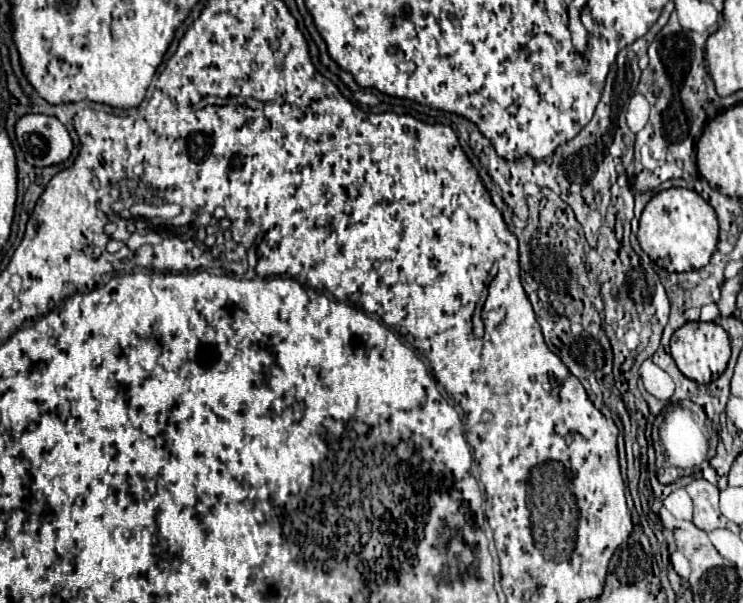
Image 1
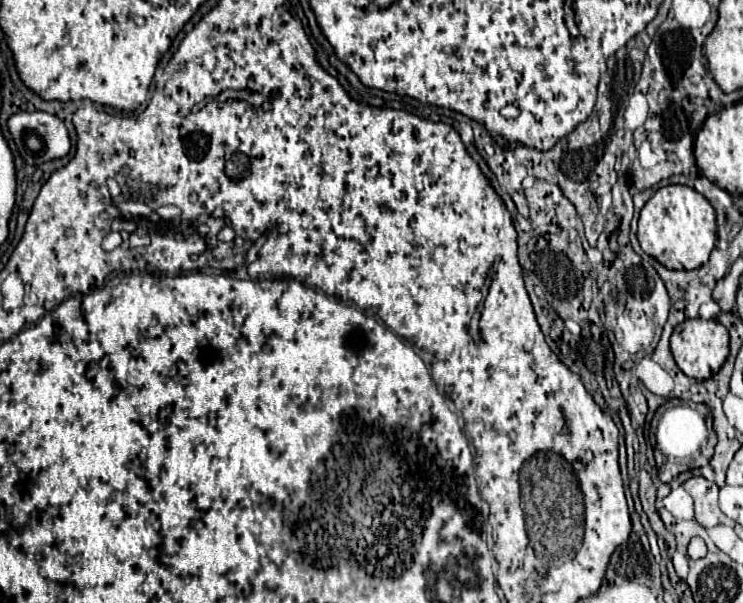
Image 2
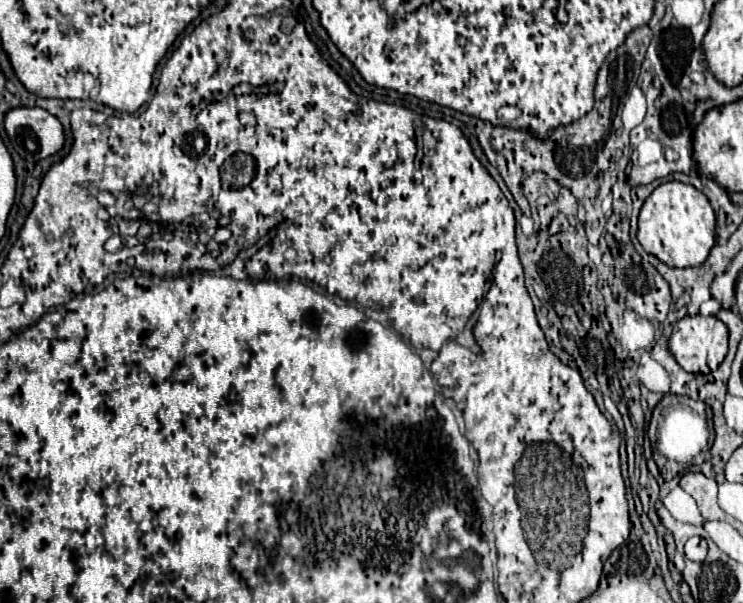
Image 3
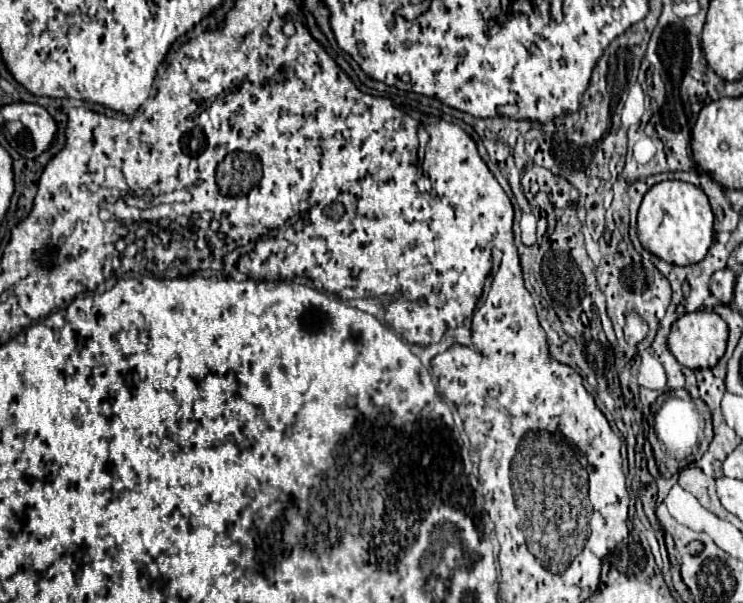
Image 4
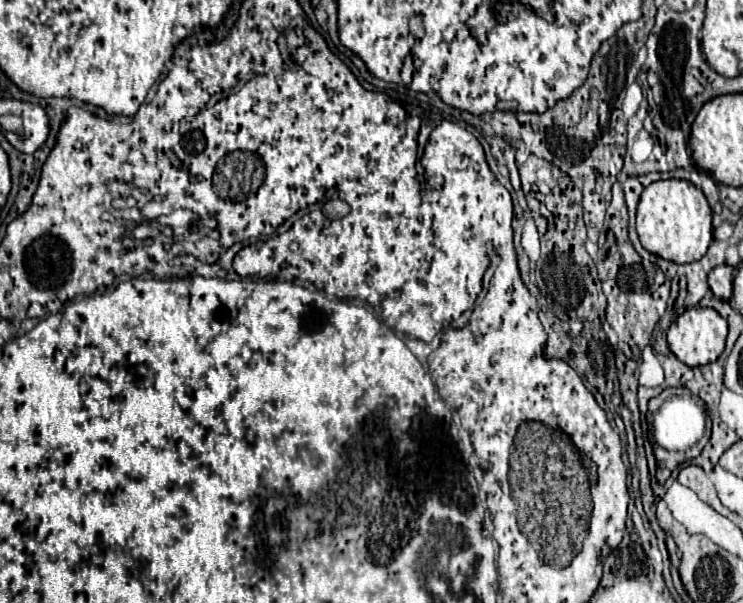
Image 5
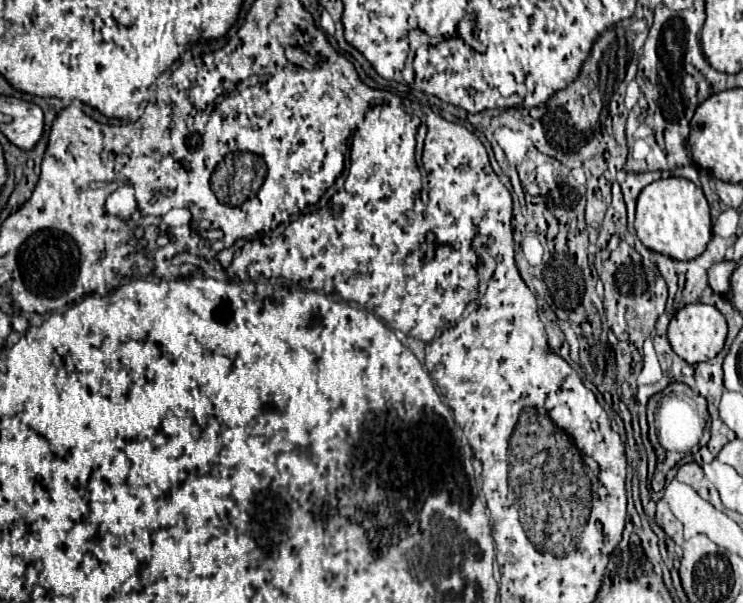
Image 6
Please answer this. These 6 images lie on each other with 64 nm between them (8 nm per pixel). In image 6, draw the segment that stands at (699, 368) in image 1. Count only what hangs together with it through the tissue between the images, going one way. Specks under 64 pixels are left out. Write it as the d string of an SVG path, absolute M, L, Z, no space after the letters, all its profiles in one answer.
M696 302L696 304L688 304L684 308L680 308L668 326L668 340L674 348L674 352L684 358L690 364L696 362L706 362L710 358L714 358L722 348L724 348L724 340L726 340L726 318L708 304Z

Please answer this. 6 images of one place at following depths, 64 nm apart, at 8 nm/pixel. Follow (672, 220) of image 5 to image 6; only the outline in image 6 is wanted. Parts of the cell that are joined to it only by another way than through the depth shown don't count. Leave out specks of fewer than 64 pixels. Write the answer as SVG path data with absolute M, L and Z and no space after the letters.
M674 176L660 178L640 192L634 228L646 248L674 260L694 260L704 252L712 238L710 206L702 188L698 188L694 182Z

